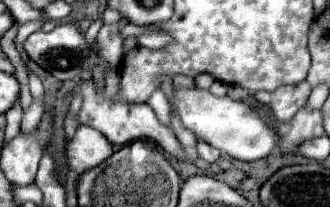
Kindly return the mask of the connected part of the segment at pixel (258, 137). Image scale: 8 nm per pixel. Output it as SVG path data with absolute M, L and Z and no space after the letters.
M198 87L174 89L170 113L176 115L182 121L182 125L190 129L198 139L240 161L258 161L262 157L268 157L278 141L278 135L272 129L268 129L246 103L234 101L230 97L216 97L210 91Z

